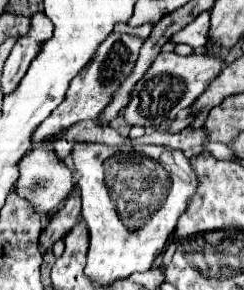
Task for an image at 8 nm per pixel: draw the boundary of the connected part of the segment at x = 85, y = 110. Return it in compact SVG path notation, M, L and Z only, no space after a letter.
M113 31L97 49L95 57L83 67L83 73L77 73L75 79L69 85L67 97L65 101L55 109L55 113L51 113L51 117L47 117L37 131L33 133L33 147L37 145L45 145L45 141L53 135L57 135L61 129L71 127L79 121L85 119L97 119L101 115L101 111L105 109L105 105L111 101L113 93L119 87L119 81L131 73L137 57L139 57L139 49L145 43L145 39L131 35L131 33L117 33Z

